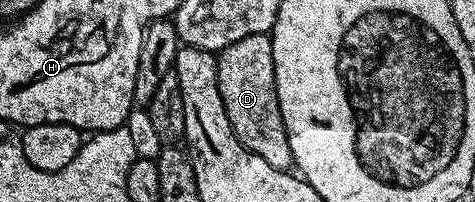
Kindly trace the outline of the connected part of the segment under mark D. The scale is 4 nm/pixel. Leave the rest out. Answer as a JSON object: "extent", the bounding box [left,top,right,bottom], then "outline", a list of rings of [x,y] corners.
{"extent":[217,31,294,170],"outline":[[[252,31],[245,39],[229,43],[217,54],[217,83],[225,103],[225,115],[243,144],[253,155],[261,155],[269,167],[290,170],[294,157],[289,147],[287,124],[281,115],[275,86],[273,43],[266,32]]]}

